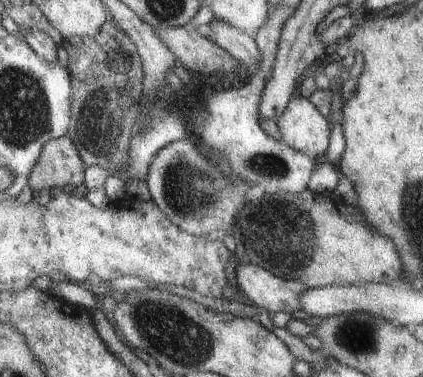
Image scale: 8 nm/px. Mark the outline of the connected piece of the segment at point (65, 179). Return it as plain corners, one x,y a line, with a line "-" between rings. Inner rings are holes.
63,136
43,148
41,160
31,172
29,184
33,190
49,188
51,192
59,192
65,186
77,188
85,184
85,176
87,164
79,152
79,146
71,136

